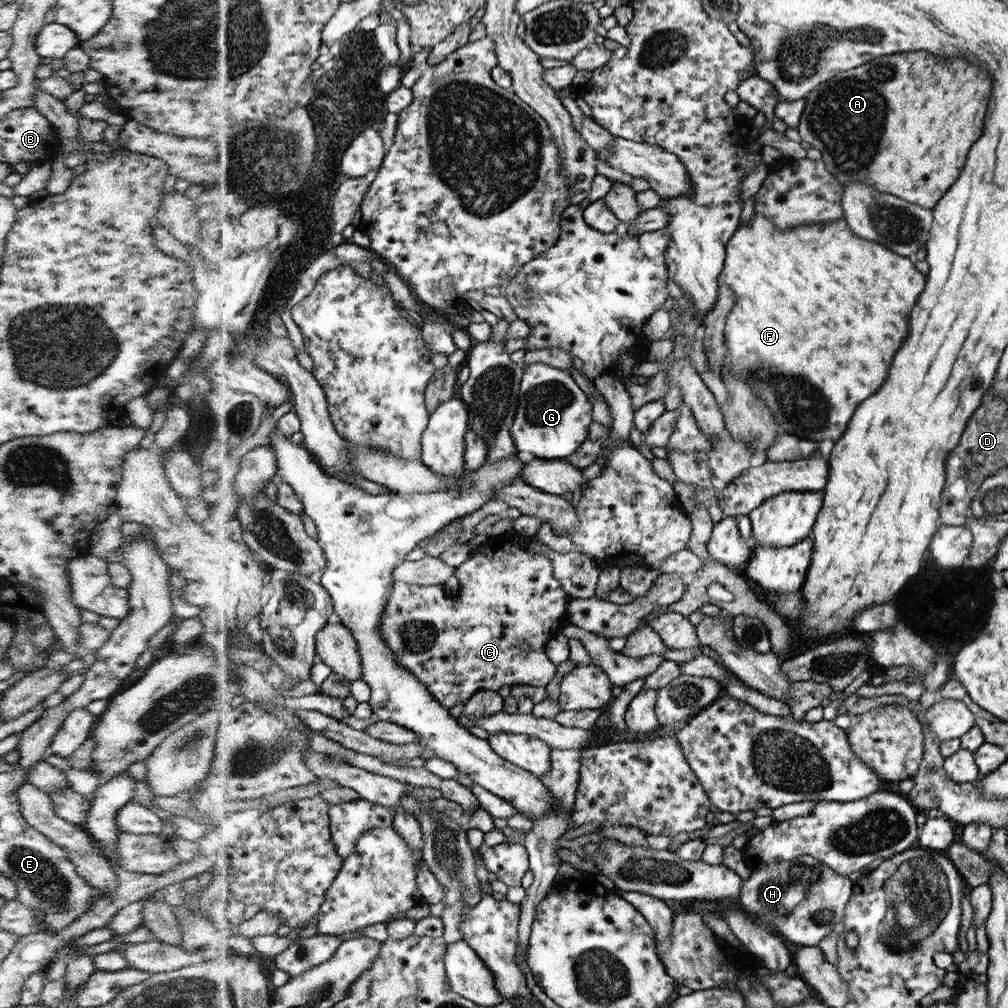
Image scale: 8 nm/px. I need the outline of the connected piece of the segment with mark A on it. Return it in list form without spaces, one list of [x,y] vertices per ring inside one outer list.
[[[928,52],[882,56],[878,60],[872,60],[870,64],[841,72],[811,91],[806,96],[806,104],[797,129],[801,140],[808,142],[811,148],[822,153],[826,168],[837,177],[837,181],[844,188],[851,182],[863,182],[878,188],[881,192],[921,205],[922,208],[933,209],[945,192],[960,178],[970,146],[982,136],[984,114],[992,82],[994,81],[986,70],[980,70],[980,66],[974,64],[966,64],[964,58],[944,60]]]

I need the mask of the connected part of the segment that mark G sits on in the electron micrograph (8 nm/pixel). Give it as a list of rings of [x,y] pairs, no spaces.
[[[540,362],[527,364],[521,378],[519,402],[520,406],[513,416],[509,428],[517,452],[530,452],[530,454],[534,454],[535,458],[546,460],[566,460],[579,450],[589,438],[592,424],[592,404],[588,400],[588,395],[574,384],[567,369],[554,368],[553,365]]]

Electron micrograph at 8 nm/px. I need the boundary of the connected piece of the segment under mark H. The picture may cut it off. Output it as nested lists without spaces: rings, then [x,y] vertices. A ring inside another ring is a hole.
[[[801,856],[752,870],[741,886],[740,909],[790,942],[802,947],[817,946],[845,918],[844,906],[852,898],[853,886],[848,876],[834,872],[813,856]]]

